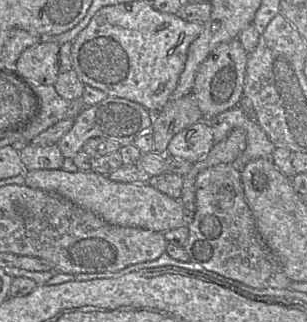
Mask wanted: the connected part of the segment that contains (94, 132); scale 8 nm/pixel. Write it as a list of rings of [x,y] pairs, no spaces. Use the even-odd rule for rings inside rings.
[[[117,96],[105,99],[85,108],[74,118],[71,128],[59,139],[57,145],[65,157],[73,158],[82,151],[84,143],[90,138],[105,138],[116,141],[120,147],[134,144],[139,135],[147,132],[153,124],[153,113],[139,103]]]

